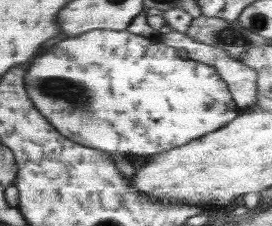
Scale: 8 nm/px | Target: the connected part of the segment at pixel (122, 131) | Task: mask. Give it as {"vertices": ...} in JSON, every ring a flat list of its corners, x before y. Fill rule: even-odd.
{"vertices":[[127,29,92,30,78,37,68,37,34,59,24,75,24,88,40,114,63,137,108,153,158,155,224,128,235,119,240,109,216,68,193,59,182,59,176,48,160,39,157,34,144,37]]}

